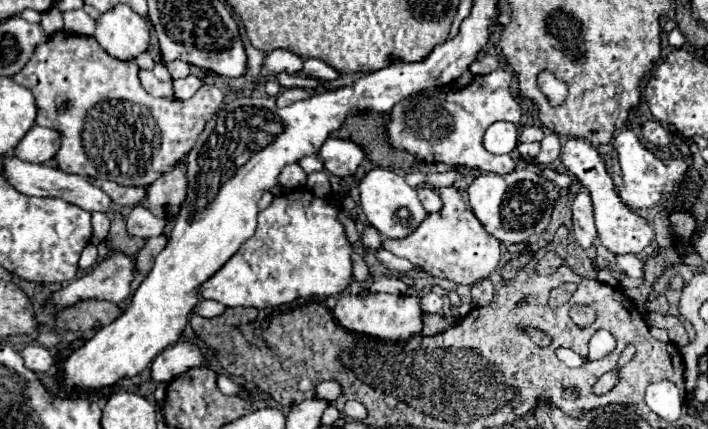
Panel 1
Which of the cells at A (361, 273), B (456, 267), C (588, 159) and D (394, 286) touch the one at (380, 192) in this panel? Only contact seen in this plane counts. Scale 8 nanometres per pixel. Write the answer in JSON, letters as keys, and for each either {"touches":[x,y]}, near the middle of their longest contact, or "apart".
{"A":"apart","B":{"touches":[408,233]},"C":"apart","D":"apart"}

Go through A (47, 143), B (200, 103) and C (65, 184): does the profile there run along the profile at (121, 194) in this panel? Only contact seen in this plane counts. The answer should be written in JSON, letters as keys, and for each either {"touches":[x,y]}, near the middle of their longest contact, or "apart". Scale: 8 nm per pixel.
{"A":"apart","B":{"touches":[118,183]},"C":{"touches":[102,190]}}

